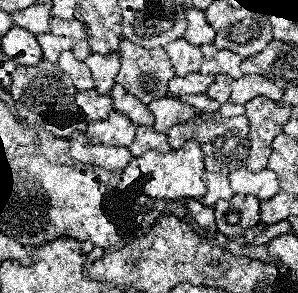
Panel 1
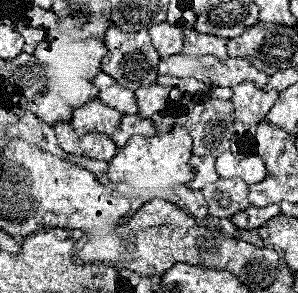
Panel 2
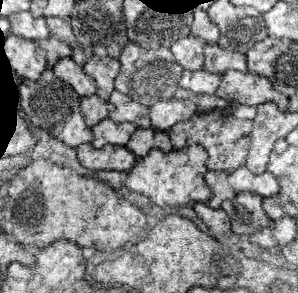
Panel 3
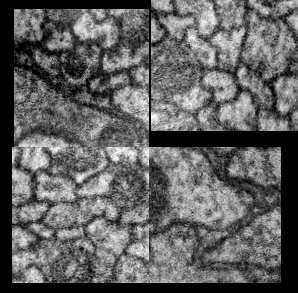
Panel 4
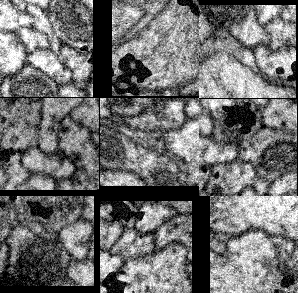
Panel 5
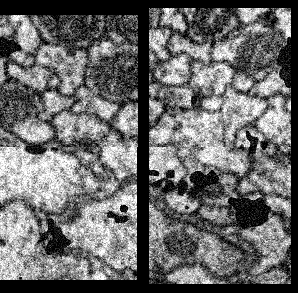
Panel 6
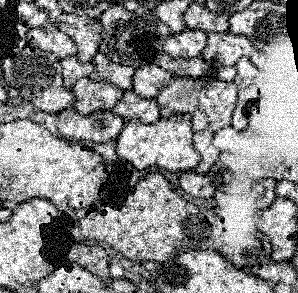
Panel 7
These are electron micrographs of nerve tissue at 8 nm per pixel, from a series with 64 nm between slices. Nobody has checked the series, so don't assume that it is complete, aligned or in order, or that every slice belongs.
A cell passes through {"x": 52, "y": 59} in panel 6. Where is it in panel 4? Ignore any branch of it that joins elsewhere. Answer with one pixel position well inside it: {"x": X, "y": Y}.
{"x": 229, "y": 42}

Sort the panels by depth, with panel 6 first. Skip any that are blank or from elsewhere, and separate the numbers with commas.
6, 7, 5, 3, 2, 1, 4

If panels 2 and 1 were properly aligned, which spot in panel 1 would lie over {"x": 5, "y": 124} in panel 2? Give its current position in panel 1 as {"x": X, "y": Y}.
{"x": 17, "y": 141}

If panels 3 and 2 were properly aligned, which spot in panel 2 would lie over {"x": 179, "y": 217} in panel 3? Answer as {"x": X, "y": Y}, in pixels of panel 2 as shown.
{"x": 158, "y": 200}

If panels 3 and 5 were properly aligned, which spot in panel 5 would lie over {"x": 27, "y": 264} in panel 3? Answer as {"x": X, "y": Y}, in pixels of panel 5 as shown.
{"x": 223, "y": 253}

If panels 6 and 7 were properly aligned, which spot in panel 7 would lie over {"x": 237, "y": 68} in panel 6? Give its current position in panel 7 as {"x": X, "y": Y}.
{"x": 251, "y": 42}

